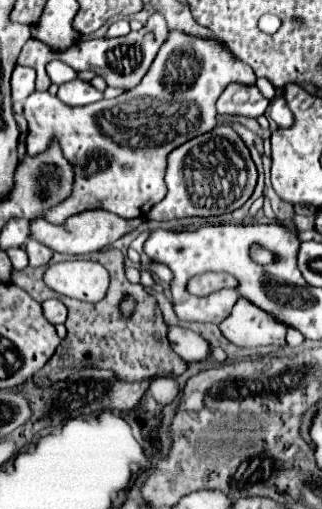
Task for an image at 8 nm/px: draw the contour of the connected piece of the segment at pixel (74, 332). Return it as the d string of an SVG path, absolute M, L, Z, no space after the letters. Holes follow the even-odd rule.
M115 248L109 250L99 250L95 254L88 254L84 259L99 262L109 270L111 282L105 298L101 302L89 304L81 300L71 300L61 294L53 294L59 298L67 308L69 308L69 320L65 322L67 326L67 336L57 348L51 364L46 365L43 372L37 372L33 380L39 386L47 386L64 379L70 375L72 369L60 368L103 368L103 370L113 370L119 380L125 382L137 382L153 376L179 376L187 370L187 362L173 352L167 340L167 330L169 326L165 324L161 310L157 306L157 300L145 290L143 284L131 284L125 280L125 268L123 268L123 254ZM129 294L135 296L137 308L131 318L121 318L119 314L119 302L121 298Z

